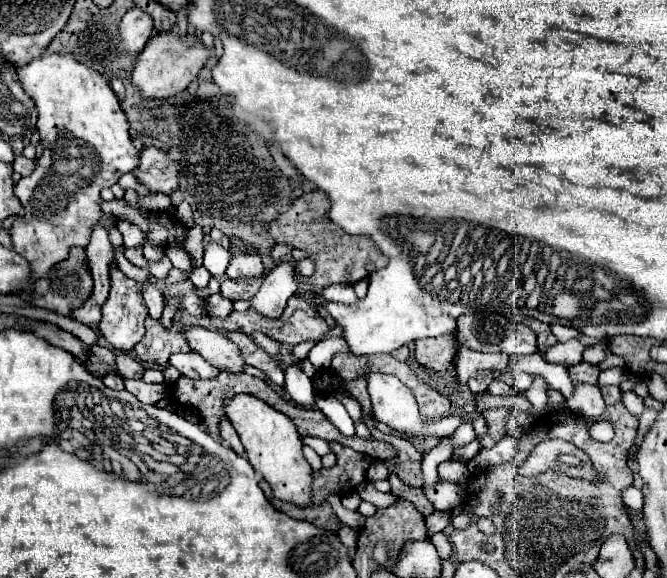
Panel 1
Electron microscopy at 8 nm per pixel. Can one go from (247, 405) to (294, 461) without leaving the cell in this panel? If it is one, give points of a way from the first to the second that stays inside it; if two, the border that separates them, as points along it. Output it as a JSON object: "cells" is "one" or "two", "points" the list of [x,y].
{"cells":"one","points":[[266,436]]}

